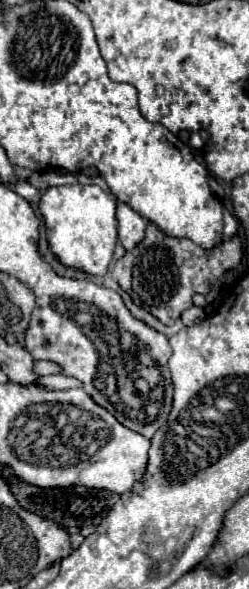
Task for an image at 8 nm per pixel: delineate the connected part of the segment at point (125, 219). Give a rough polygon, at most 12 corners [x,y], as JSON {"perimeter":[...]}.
{"perimeter":[[118,204],[118,240],[132,250],[148,224],[128,204]]}

